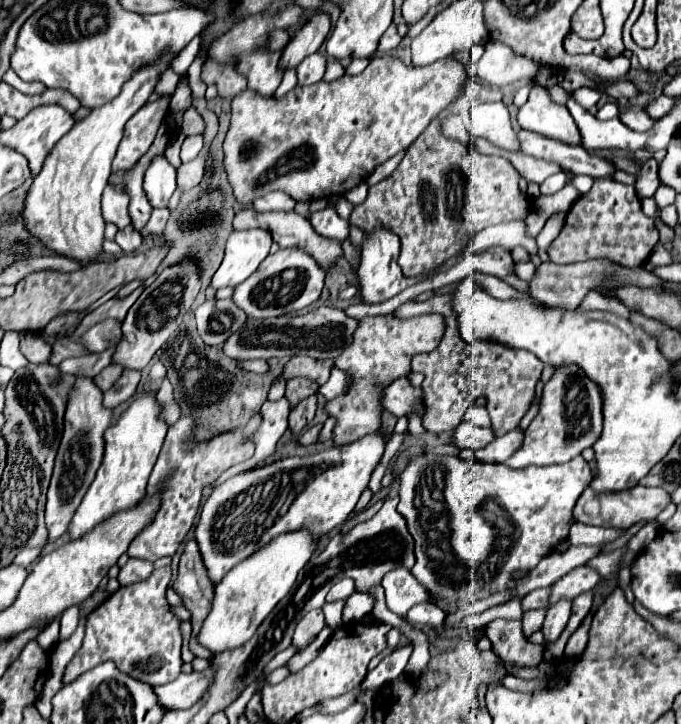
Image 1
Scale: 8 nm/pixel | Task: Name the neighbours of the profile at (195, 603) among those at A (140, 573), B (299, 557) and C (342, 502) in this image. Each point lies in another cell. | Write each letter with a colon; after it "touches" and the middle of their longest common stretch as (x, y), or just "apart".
A: apart
B: touches (201, 626)
C: touches (203, 563)

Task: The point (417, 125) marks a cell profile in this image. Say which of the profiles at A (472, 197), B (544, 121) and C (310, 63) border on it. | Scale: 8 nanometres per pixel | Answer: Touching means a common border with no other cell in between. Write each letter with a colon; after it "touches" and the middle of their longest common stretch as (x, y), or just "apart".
A: touches (427, 126)
B: apart
C: touches (309, 84)

